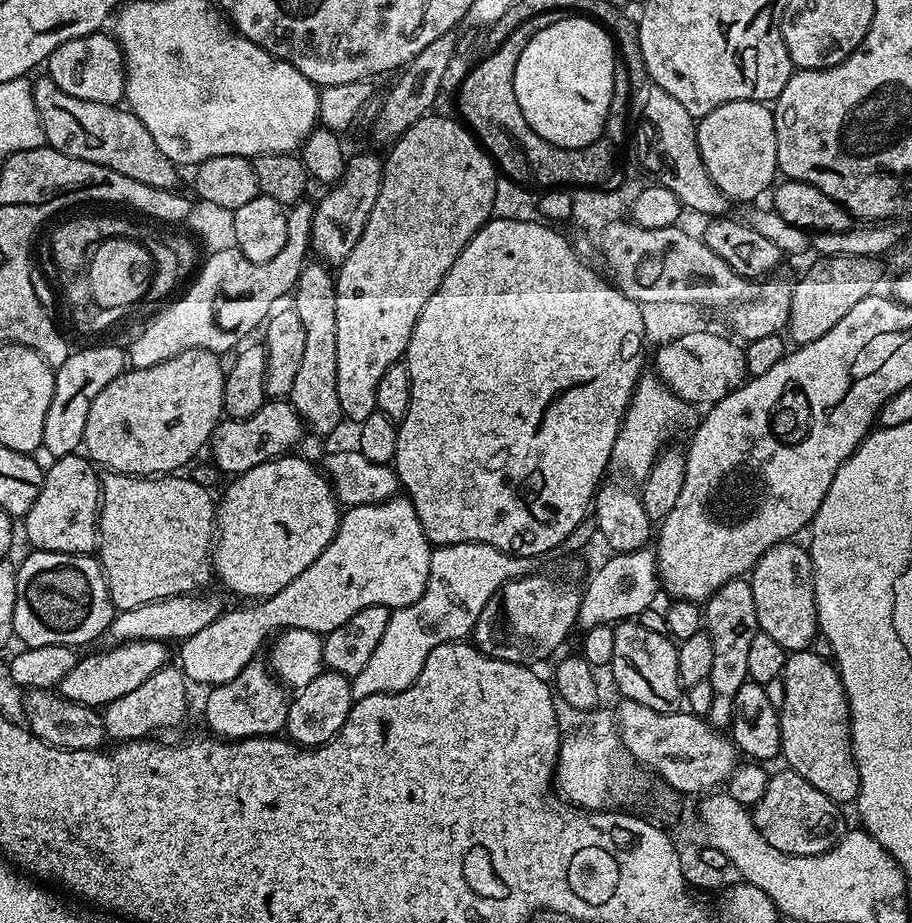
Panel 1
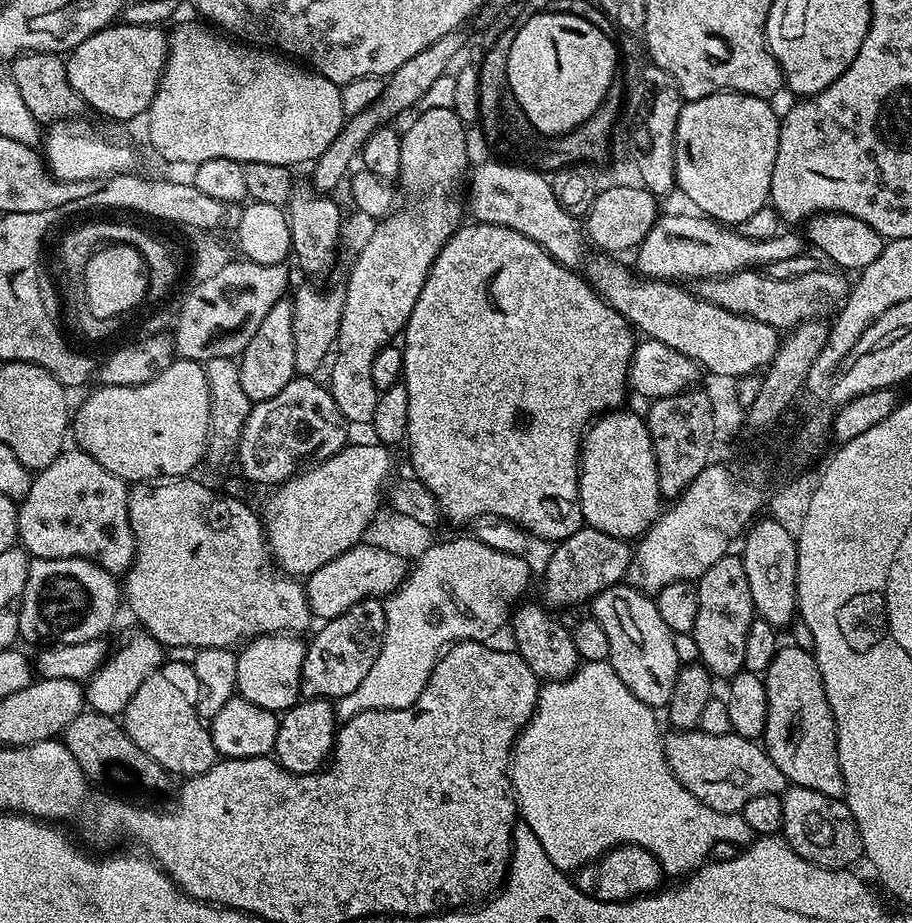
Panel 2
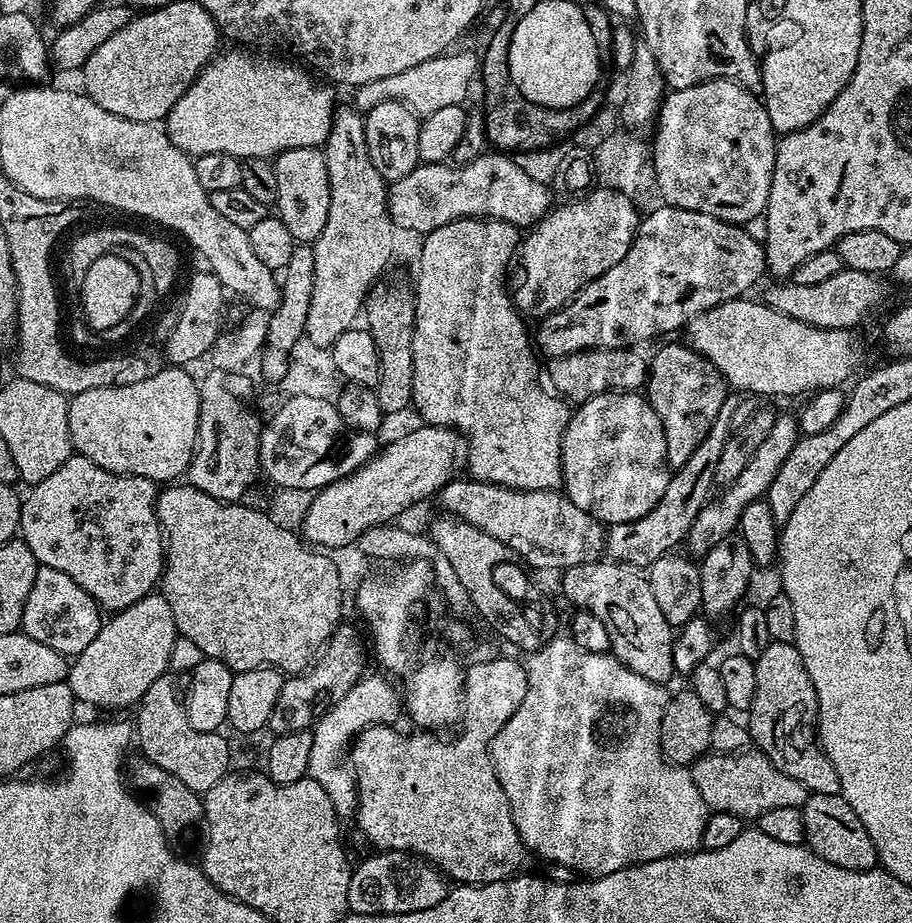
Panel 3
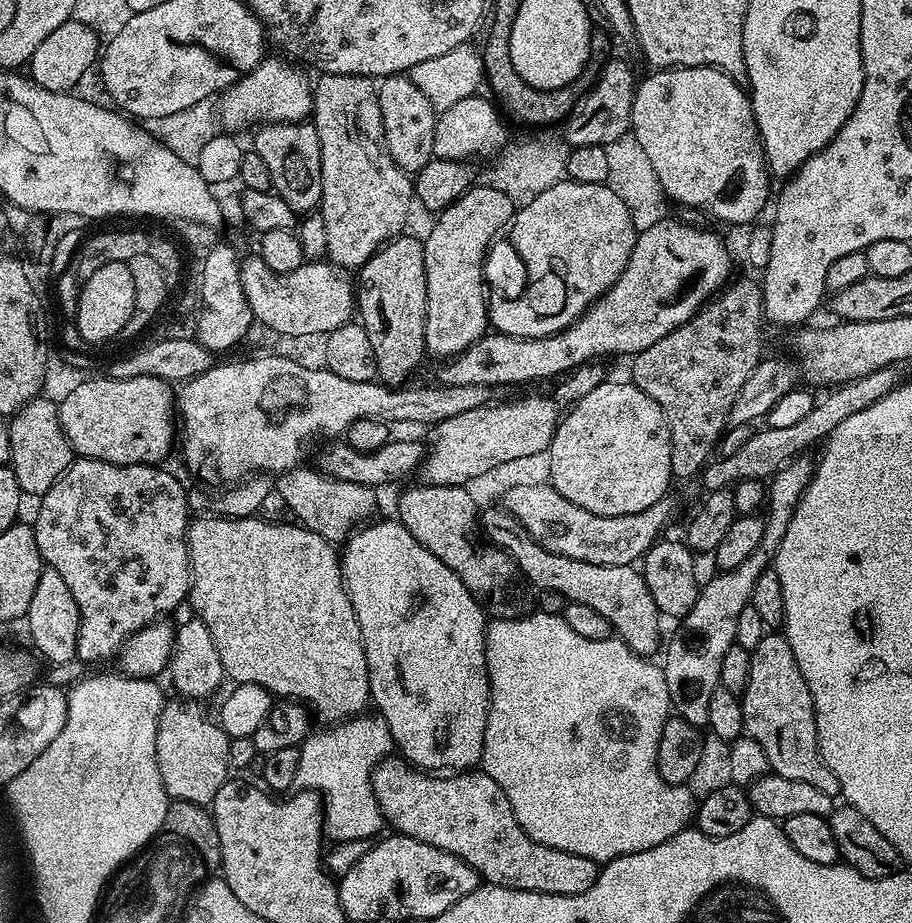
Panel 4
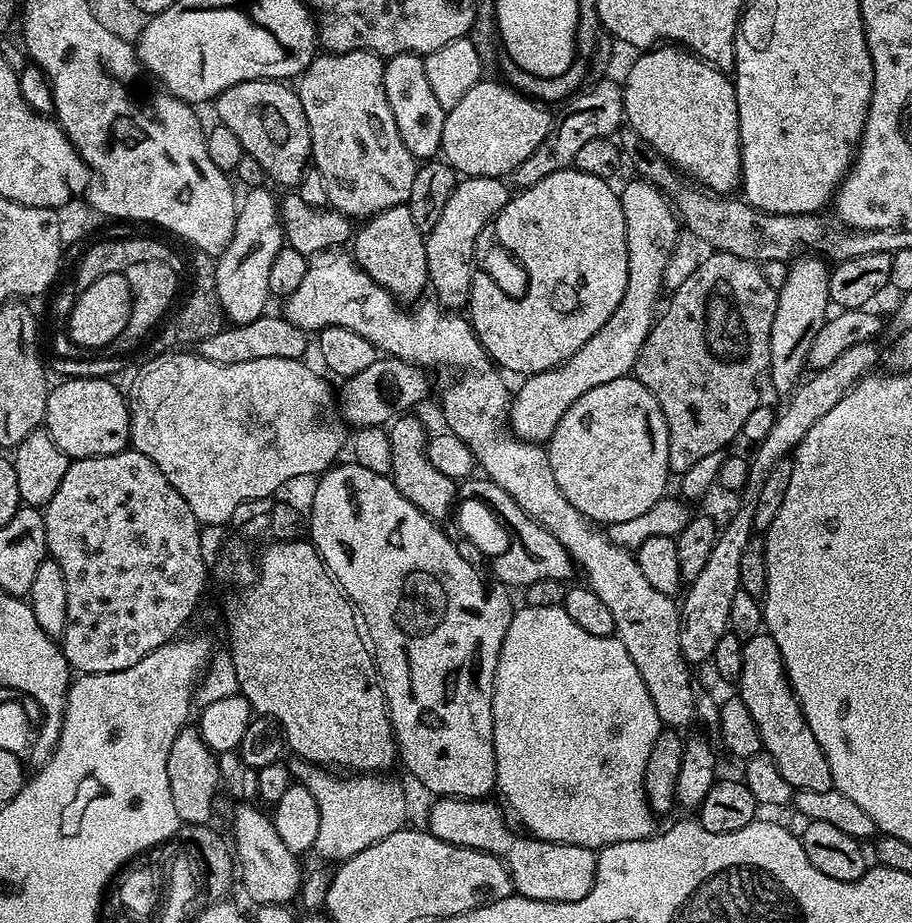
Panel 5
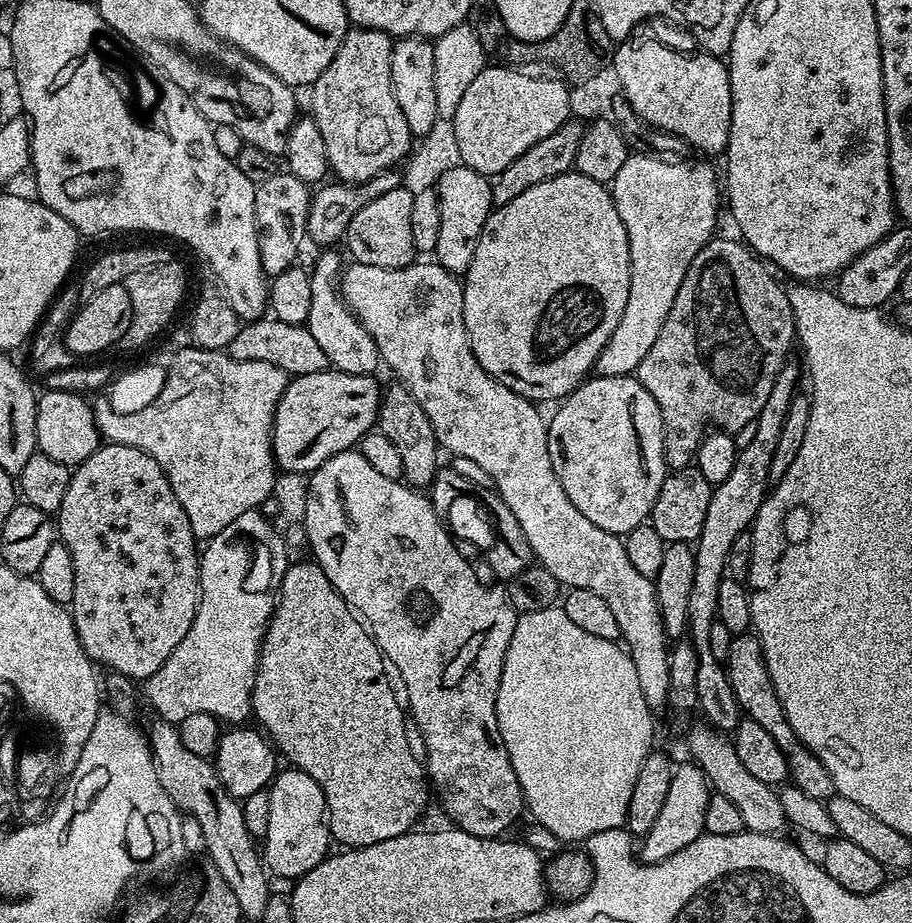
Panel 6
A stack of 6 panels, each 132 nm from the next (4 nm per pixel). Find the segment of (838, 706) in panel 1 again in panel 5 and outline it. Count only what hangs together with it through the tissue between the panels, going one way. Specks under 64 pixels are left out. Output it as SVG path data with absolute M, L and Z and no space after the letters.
M762 630L743 641L743 645L738 695L742 702L746 702L746 710L750 710L754 723L758 725L758 734L764 743L763 751L774 758L774 766L778 766L782 778L786 778L794 790L830 790L833 788L832 775L826 754L822 746L818 746L818 738L814 738L814 730L810 730L796 701L778 642L774 642L774 638Z

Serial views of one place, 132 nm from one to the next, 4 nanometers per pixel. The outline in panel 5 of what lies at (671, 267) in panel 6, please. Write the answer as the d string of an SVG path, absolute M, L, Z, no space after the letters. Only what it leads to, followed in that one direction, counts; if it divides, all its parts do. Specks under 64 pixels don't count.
M632 178L624 192L622 188L619 197L626 218L626 294L622 294L618 310L610 314L610 322L606 322L606 326L602 326L602 330L598 330L582 350L574 350L574 354L557 368L527 377L517 392L515 389L508 409L508 422L511 431L521 440L543 445L554 434L558 422L562 422L562 414L566 414L582 394L594 390L594 386L603 386L606 382L614 382L614 378L629 375L635 369L646 334L650 334L656 322L657 308L661 303L660 287L664 284L664 275L668 272L668 263L672 260L680 232L682 236L682 225L667 198L644 180Z

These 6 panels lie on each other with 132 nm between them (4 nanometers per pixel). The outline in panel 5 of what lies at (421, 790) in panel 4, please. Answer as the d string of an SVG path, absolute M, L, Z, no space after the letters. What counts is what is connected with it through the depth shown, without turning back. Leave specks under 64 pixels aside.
M458 796L437 799L427 827L432 835L442 842L450 842L454 846L470 850L482 850L498 857L508 868L517 896L551 904L573 904L586 898L596 881L597 853L586 846L559 844L533 838L528 834L519 836L518 833L512 832L511 826L504 821L505 809L494 801L492 798L462 800Z

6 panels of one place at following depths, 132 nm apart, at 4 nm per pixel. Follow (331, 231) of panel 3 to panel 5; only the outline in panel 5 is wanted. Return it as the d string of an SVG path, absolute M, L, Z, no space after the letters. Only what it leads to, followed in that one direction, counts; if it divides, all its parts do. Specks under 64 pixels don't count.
M325 51L323 54L317 54L308 69L300 73L300 85L295 85L294 88L296 97L302 102L306 122L310 126L311 163L326 182L329 205L349 218L377 216L382 210L390 210L403 204L410 198L410 189L414 186L418 161L410 154L410 150L406 150L402 134L398 134L390 102L386 102L383 73L384 60L375 52Z

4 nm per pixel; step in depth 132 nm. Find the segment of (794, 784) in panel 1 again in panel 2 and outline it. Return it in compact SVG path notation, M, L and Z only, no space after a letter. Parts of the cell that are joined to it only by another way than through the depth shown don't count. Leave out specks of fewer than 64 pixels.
M789 786L782 793L782 839L792 847L794 854L820 868L848 870L856 859L861 859L862 849L854 814L850 814L843 799L832 800L818 794L818 790Z

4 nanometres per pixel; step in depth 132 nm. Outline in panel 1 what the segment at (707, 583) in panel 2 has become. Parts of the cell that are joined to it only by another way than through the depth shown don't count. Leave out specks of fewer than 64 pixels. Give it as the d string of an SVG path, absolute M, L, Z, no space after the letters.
M747 579L731 580L719 588L703 605L704 628L710 642L714 642L714 666L710 666L707 680L714 690L714 702L707 719L713 728L724 730L731 725L734 700L738 690L749 683L746 661L750 642L754 642L758 631L758 610L754 610L754 590Z

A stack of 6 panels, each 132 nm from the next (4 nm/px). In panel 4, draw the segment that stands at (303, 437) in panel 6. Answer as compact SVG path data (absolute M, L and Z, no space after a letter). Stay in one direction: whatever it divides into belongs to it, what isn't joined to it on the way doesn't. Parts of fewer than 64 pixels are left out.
M665 218L658 221L656 225L650 226L649 229L641 231L634 242L634 250L630 254L630 258L626 262L622 274L614 282L614 286L610 290L603 292L568 328L563 328L561 332L553 336L543 336L542 338L518 338L517 336L507 336L497 331L493 331L491 334L485 334L481 336L479 340L475 340L465 352L460 352L456 356L445 359L443 363L441 363L444 365L440 368L439 383L443 385L443 387L470 386L473 384L474 386L486 386L494 390L496 390L496 387L506 384L528 384L524 386L530 386L533 385L530 383L534 380L550 379L549 381L551 381L553 378L563 377L565 374L571 372L572 369L579 368L582 364L599 361L601 359L599 356L612 356L617 352L620 356L631 358L635 356L636 353L646 350L646 346L654 346L654 342L658 342L658 338L666 338L666 334L670 334L670 330L678 330L678 326L682 326L687 322L702 305L707 304L721 288L729 283L730 277L733 275L733 273L731 274L732 256L728 253L727 246L724 245L714 233L707 232L706 229L700 227L701 226L697 226L696 224L685 224L683 219L680 218L676 218L676 220Z

